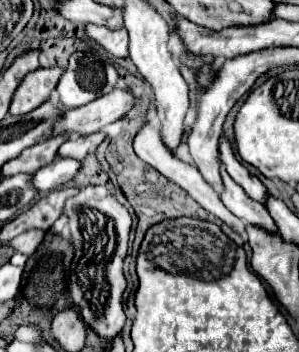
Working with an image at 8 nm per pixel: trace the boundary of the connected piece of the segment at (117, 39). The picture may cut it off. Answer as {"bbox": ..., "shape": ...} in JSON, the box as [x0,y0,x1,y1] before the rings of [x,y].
{"bbox":[85,25,129,57],"shape":[[[85,25],[85,31],[91,39],[95,39],[99,45],[103,45],[111,55],[115,57],[127,57],[127,45],[129,45],[129,37],[125,29],[107,29],[107,27],[97,27],[97,25]]]}

